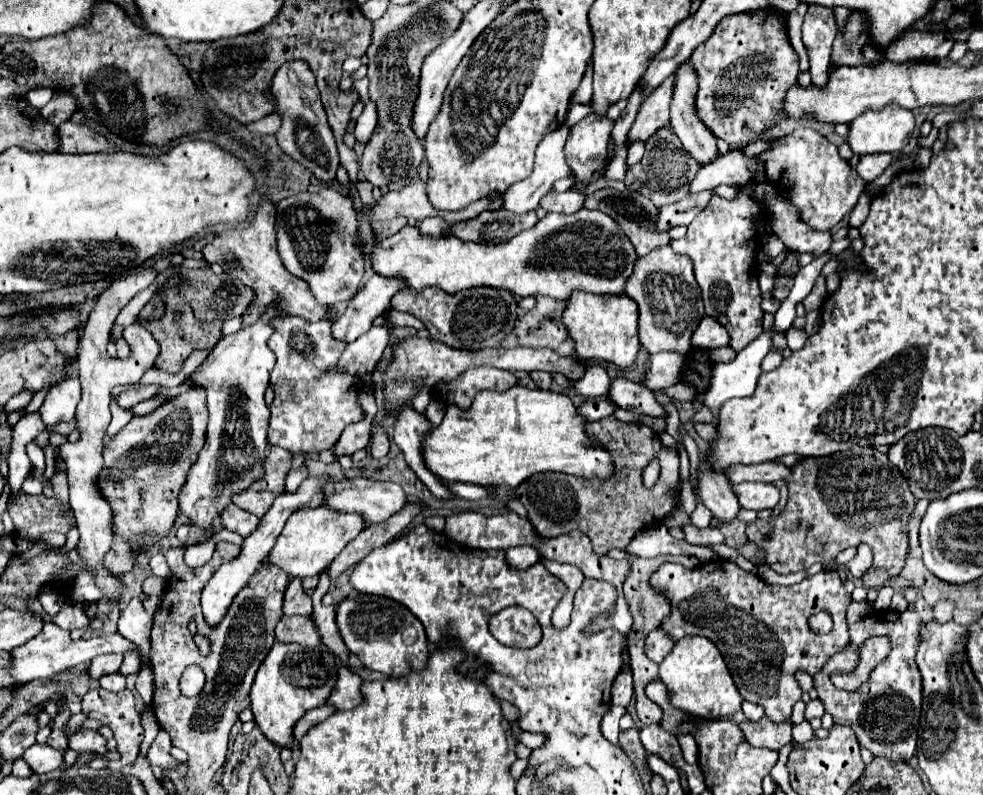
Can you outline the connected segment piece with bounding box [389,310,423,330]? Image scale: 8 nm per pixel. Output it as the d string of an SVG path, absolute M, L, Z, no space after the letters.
M393 310L391 316L389 316L389 322L395 324L395 326L413 326L413 328L417 328L417 330L423 330L421 320L417 320L413 314L407 314L407 312L397 312L397 310Z

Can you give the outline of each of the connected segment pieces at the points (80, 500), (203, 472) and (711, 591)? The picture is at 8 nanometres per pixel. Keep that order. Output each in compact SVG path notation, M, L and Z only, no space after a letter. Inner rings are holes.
M145 268L143 272L139 272L135 276L127 276L121 280L109 282L107 288L99 294L97 304L91 310L91 314L83 326L83 336L79 340L79 354L77 354L83 396L75 410L75 420L77 420L77 430L81 432L81 436L77 442L69 442L69 444L61 446L61 458L67 464L67 482L69 482L69 496L71 496L69 504L75 512L77 530L79 530L79 542L75 548L79 554L79 562L67 564L63 568L63 576L67 576L69 580L75 580L83 570L87 570L95 578L95 584L103 592L103 598L107 602L117 602L127 592L127 584L123 584L123 580L117 578L103 564L103 558L111 550L111 542L113 542L113 510L99 488L99 472L103 470L105 430L111 422L111 412L109 412L111 390L115 386L139 382L139 378L153 366L157 352L159 352L159 344L152 334L136 323L125 327L123 332L123 338L131 348L131 356L124 359L111 358L107 354L107 342L109 342L109 336L111 336L109 332L111 332L111 326L113 326L117 314L137 292L145 290L155 280L155 276L157 276L157 272L153 268Z
M267 306L255 324L221 338L207 360L185 378L185 382L207 388L209 408L205 446L191 466L179 494L179 514L187 516L199 530L211 530L213 522L231 504L231 498L245 492L265 474L269 408L263 394L275 366L275 356L269 350L267 340L273 334L273 320L281 316L285 314L279 306Z
M715 560L709 564L701 564L699 568L687 570L681 564L663 564L649 580L651 588L665 588L665 596L669 600L671 612L663 618L661 628L669 634L673 642L697 634L713 640L723 654L729 672L735 680L735 686L743 700L761 704L765 708L765 714L773 722L785 722L791 716L791 710L795 702L801 700L801 688L795 678L795 672L805 670L807 674L815 674L823 668L825 660L843 650L847 646L847 606L851 604L851 594L847 594L843 580L837 572L821 570L815 576L805 578L799 584L793 586L773 586L763 582L759 576L741 570L737 564L727 560ZM819 610L827 610L833 616L833 630L827 634L815 634L807 620L809 616L817 614Z

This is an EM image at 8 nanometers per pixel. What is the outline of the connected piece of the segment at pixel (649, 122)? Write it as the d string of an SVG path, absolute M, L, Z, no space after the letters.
M673 76L657 86L651 96L641 104L637 120L627 134L627 144L633 144L637 140L645 142L661 126L669 124L669 96L673 96Z

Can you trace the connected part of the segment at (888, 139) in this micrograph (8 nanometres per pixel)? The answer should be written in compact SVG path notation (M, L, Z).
M889 104L883 110L865 110L861 116L857 116L853 122L849 122L849 136L847 136L847 144L851 146L851 150L859 156L863 154L879 154L879 152L901 152L907 142L909 136L915 128L915 118L911 114L911 110L905 110L897 104Z

